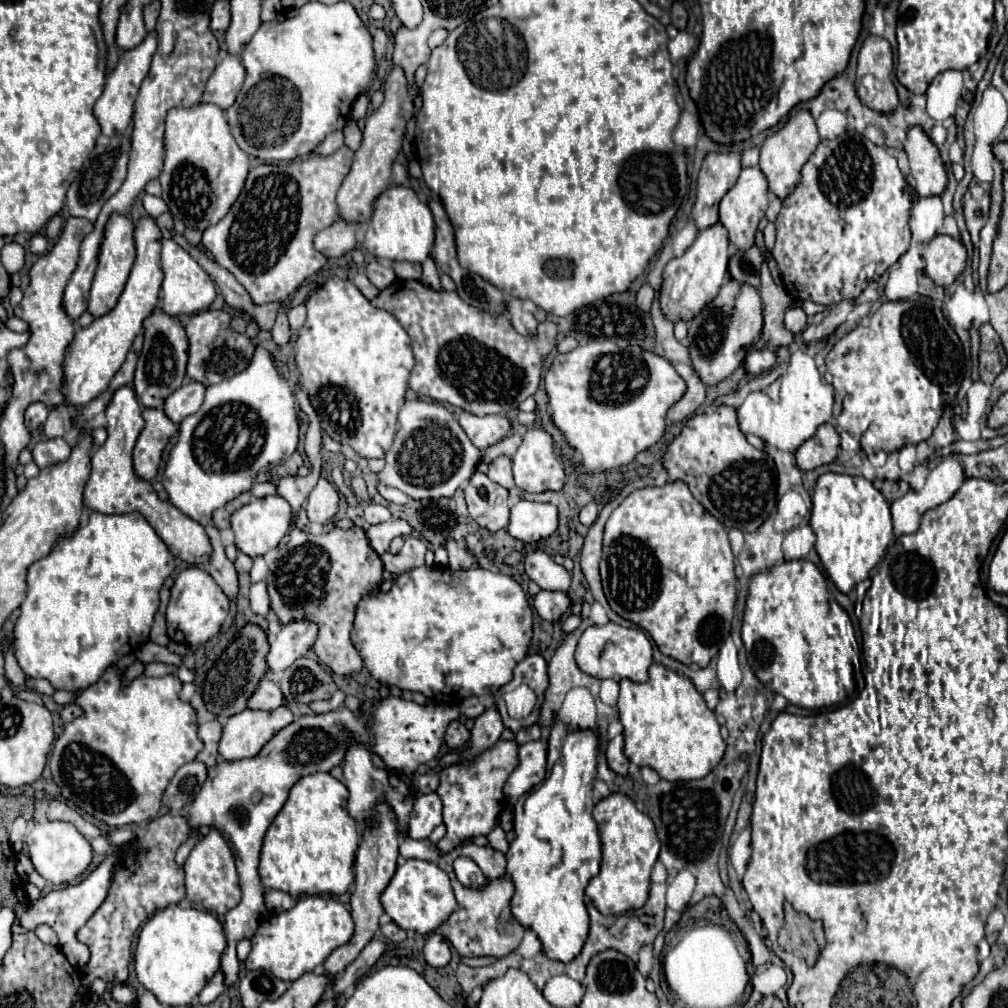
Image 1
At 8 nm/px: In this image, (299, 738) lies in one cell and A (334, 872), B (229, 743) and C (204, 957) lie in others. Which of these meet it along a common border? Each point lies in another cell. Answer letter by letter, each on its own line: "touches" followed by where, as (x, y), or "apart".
A: touches (274, 817)
B: touches (261, 748)
C: touches (225, 946)

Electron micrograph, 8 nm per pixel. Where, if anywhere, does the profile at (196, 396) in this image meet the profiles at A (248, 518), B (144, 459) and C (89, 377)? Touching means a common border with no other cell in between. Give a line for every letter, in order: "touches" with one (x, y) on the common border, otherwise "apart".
A: apart
B: touches (168, 417)
C: apart

